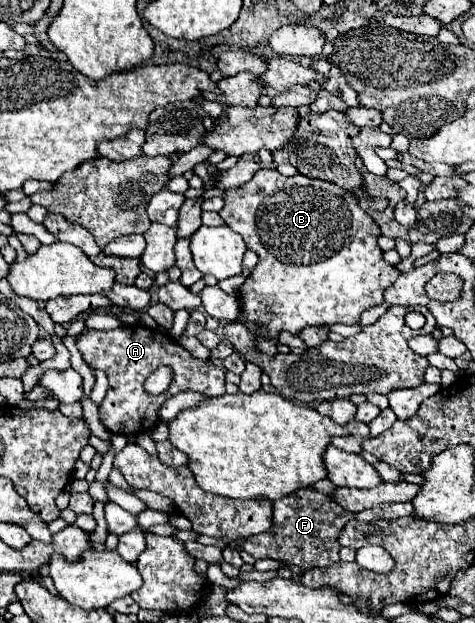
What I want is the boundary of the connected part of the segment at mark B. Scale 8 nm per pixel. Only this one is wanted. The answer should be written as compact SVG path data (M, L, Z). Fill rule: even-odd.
M263 168L247 184L225 190L223 200L225 206L219 216L233 232L241 234L247 248L259 256L259 262L245 280L239 296L241 310L247 314L247 328L259 336L257 344L267 354L277 352L275 344L281 330L297 334L305 326L325 326L337 322L357 324L365 310L383 304L383 292L399 276L397 268L383 260L383 252L375 242L379 236L379 226L359 208L357 198L349 190L343 190L331 182L301 174L285 178L277 170ZM261 324L269 328L271 338L263 338L263 334L257 332Z

